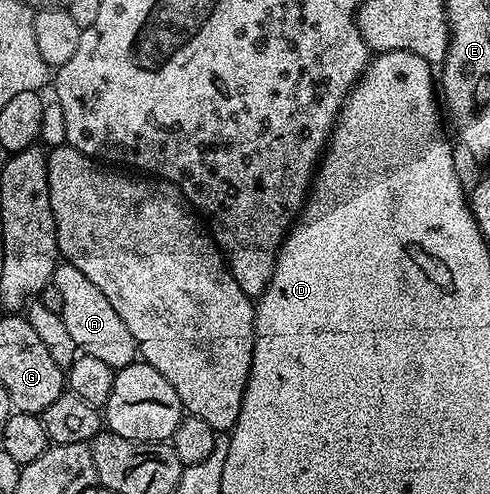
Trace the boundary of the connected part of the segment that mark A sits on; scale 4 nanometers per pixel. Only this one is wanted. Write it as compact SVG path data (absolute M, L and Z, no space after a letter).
M63 261L56 267L51 282L57 285L61 292L61 313L60 317L65 321L65 329L73 336L73 345L82 354L89 357L98 357L100 361L105 361L105 365L116 369L136 362L137 348L133 341L133 333L129 333L129 325L117 317L117 309L109 305L105 298L105 293L81 269L77 269L73 264Z

